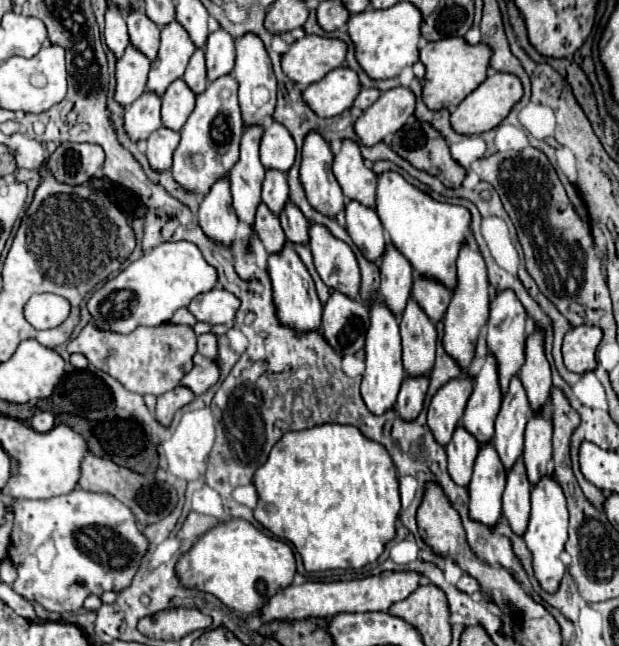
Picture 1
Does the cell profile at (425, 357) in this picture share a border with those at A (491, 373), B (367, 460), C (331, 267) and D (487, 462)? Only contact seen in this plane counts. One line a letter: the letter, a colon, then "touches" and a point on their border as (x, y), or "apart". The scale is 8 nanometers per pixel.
A: apart
B: apart
C: apart
D: apart

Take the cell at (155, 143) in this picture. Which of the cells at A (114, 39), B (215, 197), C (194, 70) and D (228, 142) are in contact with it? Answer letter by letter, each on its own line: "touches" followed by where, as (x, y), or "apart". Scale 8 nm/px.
A: apart
B: apart
C: apart
D: touches (175, 149)

